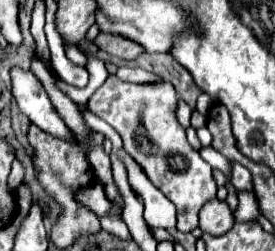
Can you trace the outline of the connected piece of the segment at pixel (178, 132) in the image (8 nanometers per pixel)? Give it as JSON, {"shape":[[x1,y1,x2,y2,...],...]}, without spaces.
{"shape":[[110,75,89,99,89,111,107,121,121,135,125,151,143,167,149,181,175,203,177,229,189,233,199,225,199,209,215,197,217,185,211,175,211,165,187,143,185,129,175,119,175,103,177,93,171,83,126,83]]}

